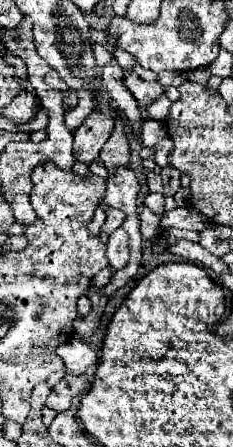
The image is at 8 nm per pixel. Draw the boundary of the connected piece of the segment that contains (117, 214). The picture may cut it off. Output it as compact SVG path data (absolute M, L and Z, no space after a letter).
M105 199L101 201L101 207L105 207L105 213L107 213L107 221L105 221L105 225L101 227L101 231L105 231L107 235L111 235L111 233L123 223L125 213L119 211L119 209L115 209L115 207L111 207L111 205L107 205Z

